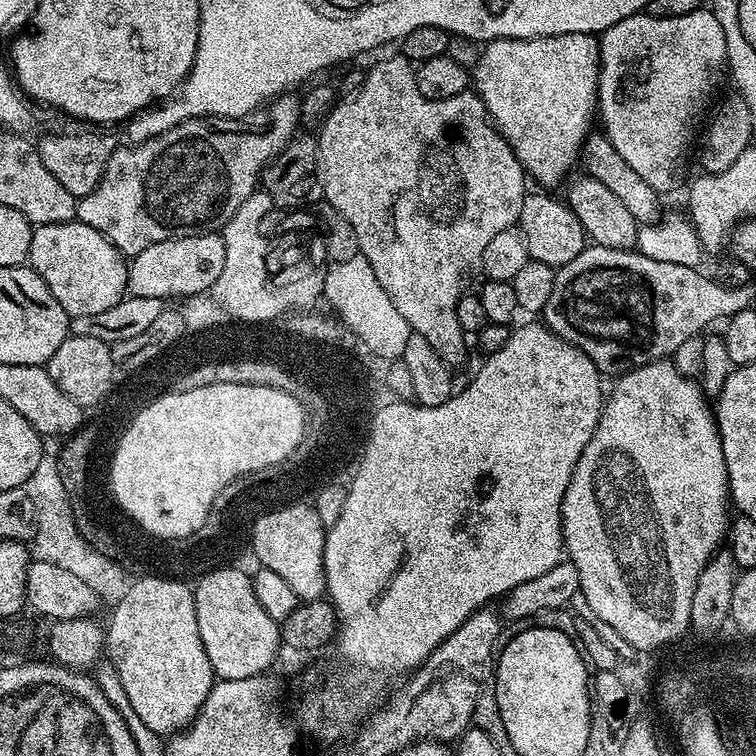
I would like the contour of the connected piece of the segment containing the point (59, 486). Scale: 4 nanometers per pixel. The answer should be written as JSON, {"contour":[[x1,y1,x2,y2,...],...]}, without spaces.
{"contour":[[50,442,45,445,44,454,39,459,34,474,23,486,24,492,29,495,30,502,33,502,35,506,35,534,28,546,29,553,33,560,53,563,89,581,105,605,115,606,126,598,127,592,131,591,137,577,87,544,79,534,71,508,70,494,64,487,59,472,60,448,58,444,57,446,54,444,57,443]]}

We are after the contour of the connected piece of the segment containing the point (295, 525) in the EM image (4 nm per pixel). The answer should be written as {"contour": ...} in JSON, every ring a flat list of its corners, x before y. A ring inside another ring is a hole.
{"contour":[[300,506,288,508,288,512,275,512,268,520,258,521,256,528,256,552,264,556,264,568,274,570,282,582,294,590,297,601,318,600,325,595,324,586,324,538,326,529,318,514,307,512]]}

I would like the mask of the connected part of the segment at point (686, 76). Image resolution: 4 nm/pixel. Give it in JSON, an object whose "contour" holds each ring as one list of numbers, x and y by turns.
{"contour":[[701,6,693,12,683,12,678,18,662,18,651,14,637,14,630,18,622,18,614,26,610,26,605,32,599,33,600,42,600,90,598,93,598,120,602,125,604,135,614,142,614,150,622,154,622,158,630,165,630,170,635,170,644,181,650,182,650,186,656,189,657,193,666,193,675,185,676,175,684,164,684,155,692,144,692,135,701,127,700,115,704,107,712,100,712,87,716,84,716,71,725,67,726,38,722,38,722,26,718,26,718,18,707,7]]}

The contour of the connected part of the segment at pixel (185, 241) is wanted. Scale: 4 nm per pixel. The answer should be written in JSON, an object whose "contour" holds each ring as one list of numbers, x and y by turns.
{"contour":[[207,232,206,234,198,234,197,236,175,236,172,240,163,240,162,242,154,242,150,246,146,246,146,250,142,250,142,254,131,257,128,266,128,292,138,298,158,298,165,302,171,301,171,296,190,296,186,298,196,298,199,292,204,292,207,288,215,287,217,279,222,274,222,266,226,262,226,246,224,245,224,237,220,232]]}

